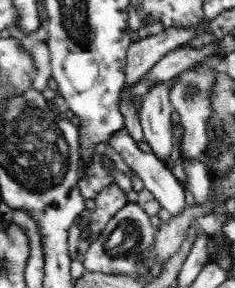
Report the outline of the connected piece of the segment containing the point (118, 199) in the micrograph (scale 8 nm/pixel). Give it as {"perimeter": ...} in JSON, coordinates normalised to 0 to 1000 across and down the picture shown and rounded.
{"perimeter":[[[498,635],[460,639],[460,649],[413,674],[400,698],[404,726],[379,743],[391,813],[370,837],[387,833],[400,816],[421,819],[455,788],[464,764],[549,701],[540,677],[506,653]]]}

